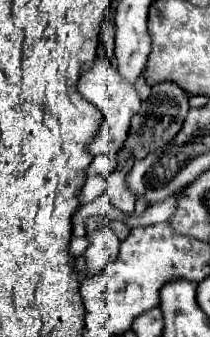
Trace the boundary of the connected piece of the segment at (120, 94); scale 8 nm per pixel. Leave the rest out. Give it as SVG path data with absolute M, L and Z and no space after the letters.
M96 55L96 59L90 65L82 67L82 75L80 75L80 85L78 91L90 101L94 103L100 113L102 113L102 121L100 127L96 131L96 135L92 137L92 141L88 143L88 153L94 157L94 161L88 167L88 175L110 175L112 169L116 167L116 155L120 151L120 147L126 141L128 135L128 115L138 113L140 107L140 97L138 91L134 87L134 83L130 83L128 79L122 79L116 61L108 63L106 57L102 59L100 55Z

